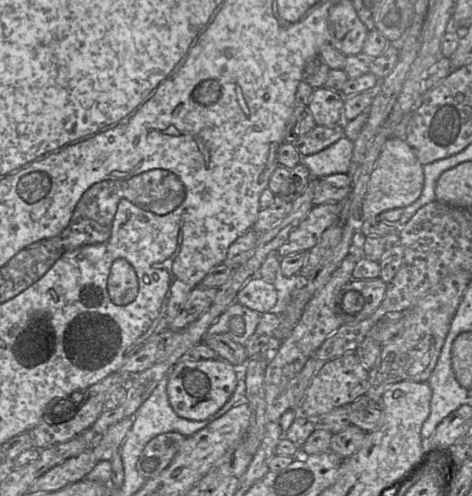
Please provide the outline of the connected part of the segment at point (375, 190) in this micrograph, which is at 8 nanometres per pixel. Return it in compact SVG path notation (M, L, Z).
M390 137L384 144L370 176L361 209L361 220L378 219L380 213L405 208L415 202L424 187L423 165L405 139Z

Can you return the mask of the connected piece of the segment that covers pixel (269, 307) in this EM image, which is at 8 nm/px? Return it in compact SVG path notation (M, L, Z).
M259 275L249 279L239 290L236 302L260 314L273 311L278 293L273 283L261 278Z

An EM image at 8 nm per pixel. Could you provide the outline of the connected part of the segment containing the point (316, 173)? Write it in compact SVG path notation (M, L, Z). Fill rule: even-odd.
M342 137L316 154L302 156L300 164L309 169L311 178L347 173L351 165L353 148L353 141Z

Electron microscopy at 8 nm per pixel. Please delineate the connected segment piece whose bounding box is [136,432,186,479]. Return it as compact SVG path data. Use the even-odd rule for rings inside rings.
M179 432L160 434L144 447L136 468L145 479L159 475L173 461L186 437Z

